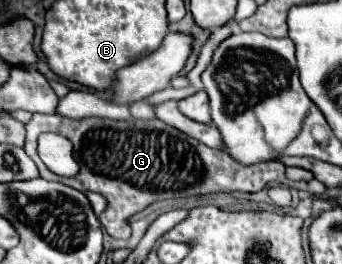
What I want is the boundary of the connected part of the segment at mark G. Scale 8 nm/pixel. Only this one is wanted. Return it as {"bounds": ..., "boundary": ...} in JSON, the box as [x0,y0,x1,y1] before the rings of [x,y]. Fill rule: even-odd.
{"bounds":[24,113,326,239],"boundary":[[[34,113],[26,123],[26,143],[24,149],[32,161],[36,161],[40,177],[46,179],[46,167],[36,155],[36,139],[44,131],[54,131],[68,137],[74,143],[76,159],[80,163],[80,173],[76,177],[62,177],[60,181],[72,187],[88,187],[88,191],[96,191],[104,195],[108,201],[106,211],[98,217],[108,235],[116,239],[130,237],[130,225],[126,219],[150,203],[162,197],[194,197],[208,193],[226,193],[226,191],[244,191],[256,193],[272,183],[282,183],[288,187],[304,189],[308,193],[322,195],[326,193],[326,185],[318,179],[312,181],[288,181],[286,167],[280,161],[258,163],[256,167],[238,167],[232,163],[228,155],[220,149],[206,147],[204,143],[184,135],[182,131],[160,123],[158,119],[150,121],[112,121],[112,119],[68,119],[58,113],[44,115]]]}

